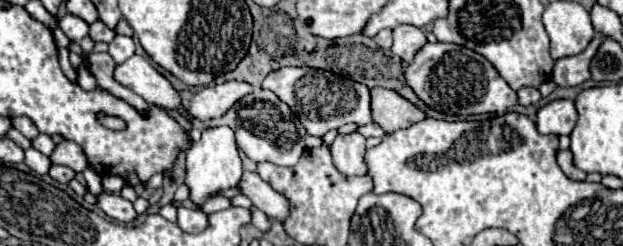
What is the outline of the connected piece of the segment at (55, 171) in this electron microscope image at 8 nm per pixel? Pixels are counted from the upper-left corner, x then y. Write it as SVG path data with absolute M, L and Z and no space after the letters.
M53 164L53 166L49 168L49 176L51 176L53 180L59 180L59 182L67 184L67 182L75 176L75 172L73 172L71 168L67 168L67 166L57 166L57 164Z

